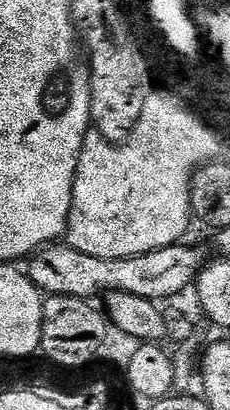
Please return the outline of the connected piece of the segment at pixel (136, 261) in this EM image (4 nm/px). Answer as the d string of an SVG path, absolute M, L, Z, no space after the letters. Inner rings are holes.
M55 242L38 249L29 257L28 275L36 287L52 296L75 296L81 300L90 300L105 297L111 291L127 292L136 294L136 298L163 302L162 300L180 295L186 287L190 288L207 263L208 256L198 248L189 248L186 242L164 246L148 254L116 258L96 258L92 254L80 254L80 250L65 242Z

